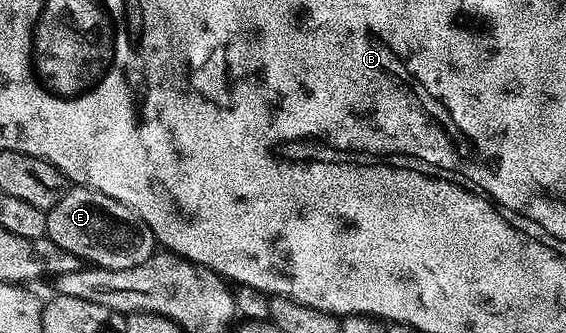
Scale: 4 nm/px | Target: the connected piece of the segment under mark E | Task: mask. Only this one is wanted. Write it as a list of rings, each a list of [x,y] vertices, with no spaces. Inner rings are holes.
[[[87,185],[68,188],[65,199],[46,210],[46,215],[47,238],[92,266],[101,269],[137,267],[157,252],[157,242],[149,223],[145,223],[133,207],[125,207],[125,203],[109,199],[109,195],[101,195],[99,189]]]

